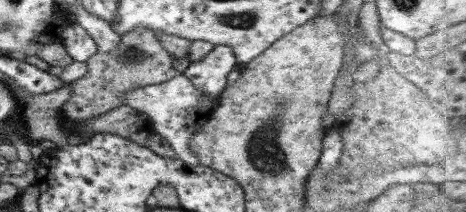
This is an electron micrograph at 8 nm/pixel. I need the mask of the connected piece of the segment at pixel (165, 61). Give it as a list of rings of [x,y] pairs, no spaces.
[[[139,28],[121,36],[121,44],[112,52],[95,53],[87,60],[88,73],[72,82],[71,96],[62,106],[62,113],[69,119],[79,120],[102,116],[123,102],[123,96],[136,87],[160,84],[176,77],[180,72],[173,65],[173,57],[161,45],[154,31]]]

